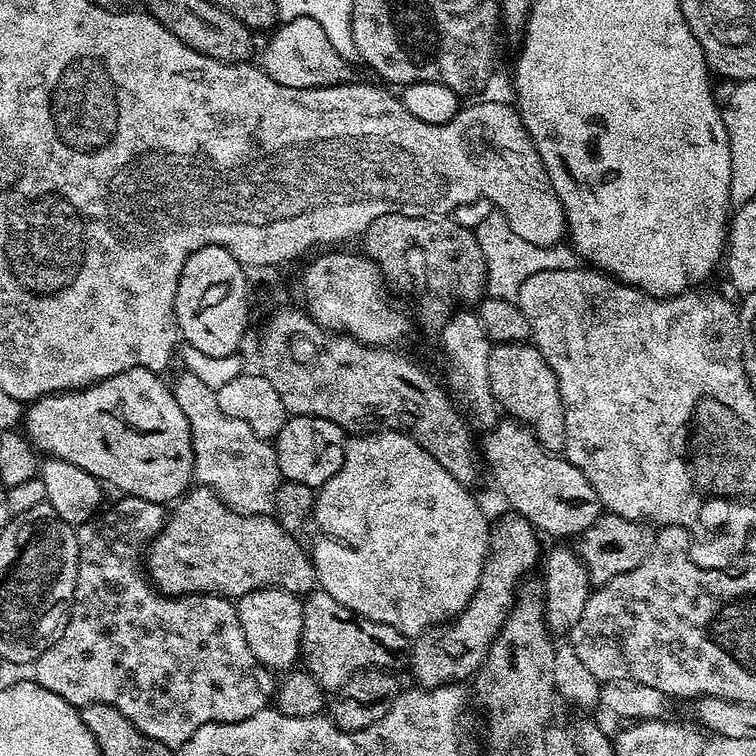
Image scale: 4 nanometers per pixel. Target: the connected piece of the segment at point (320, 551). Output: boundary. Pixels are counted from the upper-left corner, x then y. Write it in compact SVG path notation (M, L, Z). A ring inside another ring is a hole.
M370 432L356 434L345 443L344 465L321 486L316 494L316 505L312 511L314 532L317 532L316 541L310 544L312 564L316 567L317 585L334 598L334 602L342 602L355 616L361 616L374 622L382 622L386 626L394 626L403 636L415 638L445 622L451 622L470 602L475 591L478 590L479 579L482 578L483 566L489 554L490 520L484 517L482 509L476 505L469 489L462 482L454 478L418 442L414 442L405 432Z

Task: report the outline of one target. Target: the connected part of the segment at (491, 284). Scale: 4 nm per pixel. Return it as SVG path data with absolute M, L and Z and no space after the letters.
M492 211L478 224L474 230L478 238L478 246L482 249L487 268L487 295L499 300L513 300L522 283L531 275L548 269L574 269L578 266L575 251L566 244L554 247L535 246L526 238L519 237L511 229L508 219L500 212Z

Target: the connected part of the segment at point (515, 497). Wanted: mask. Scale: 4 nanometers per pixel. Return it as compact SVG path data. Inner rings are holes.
M504 418L483 436L482 460L487 471L488 468L492 471L497 490L504 495L508 508L528 520L537 533L576 538L602 515L600 499L594 486L586 482L586 474L563 455L545 450L531 428L518 420Z

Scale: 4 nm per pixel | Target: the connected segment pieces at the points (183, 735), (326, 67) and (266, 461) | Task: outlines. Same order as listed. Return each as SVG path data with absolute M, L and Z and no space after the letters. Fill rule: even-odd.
M124 496L113 506L112 509L101 511L99 515L86 524L76 528L76 541L78 542L78 578L76 589L72 599L72 613L66 622L66 630L62 630L62 638L54 642L34 661L34 679L37 684L42 685L50 694L58 694L58 698L66 698L77 710L90 706L91 704L105 704L114 706L118 714L124 714L146 738L154 738L154 742L162 742L170 750L175 750L184 745L191 736L202 726L207 724L233 724L242 722L261 710L269 707L274 696L273 673L259 664L250 654L250 646L246 646L242 634L242 622L238 622L236 605L231 599L222 596L206 596L197 594L195 596L162 596L146 579L142 571L142 553L147 545L152 543L154 537L164 529L166 519L165 505L146 502L146 498L137 496Z
M306 18L285 20L268 38L262 67L266 75L282 86L329 88L335 84L347 84L353 79L353 65L341 58L334 46L330 46L326 30L322 30L318 22Z
M184 370L171 385L186 422L190 422L190 434L194 446L194 470L197 485L209 488L226 506L247 516L267 516L275 513L276 492L282 483L276 449L271 443L254 434L246 422L238 422L222 414L218 406L216 389L206 386L193 372Z

